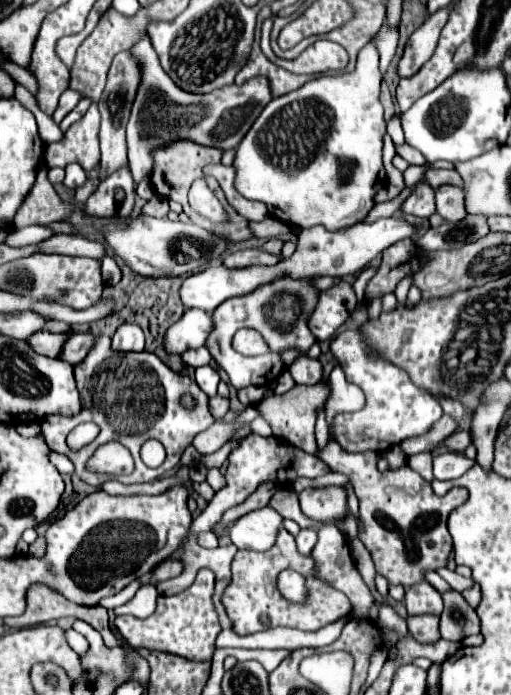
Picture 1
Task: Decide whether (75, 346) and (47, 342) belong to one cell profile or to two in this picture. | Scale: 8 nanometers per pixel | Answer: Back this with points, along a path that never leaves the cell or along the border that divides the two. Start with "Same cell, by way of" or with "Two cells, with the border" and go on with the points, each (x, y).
Two cells, with the border (59, 358), (62, 349), (66, 344), (66, 341), (71, 337), (71, 333)

